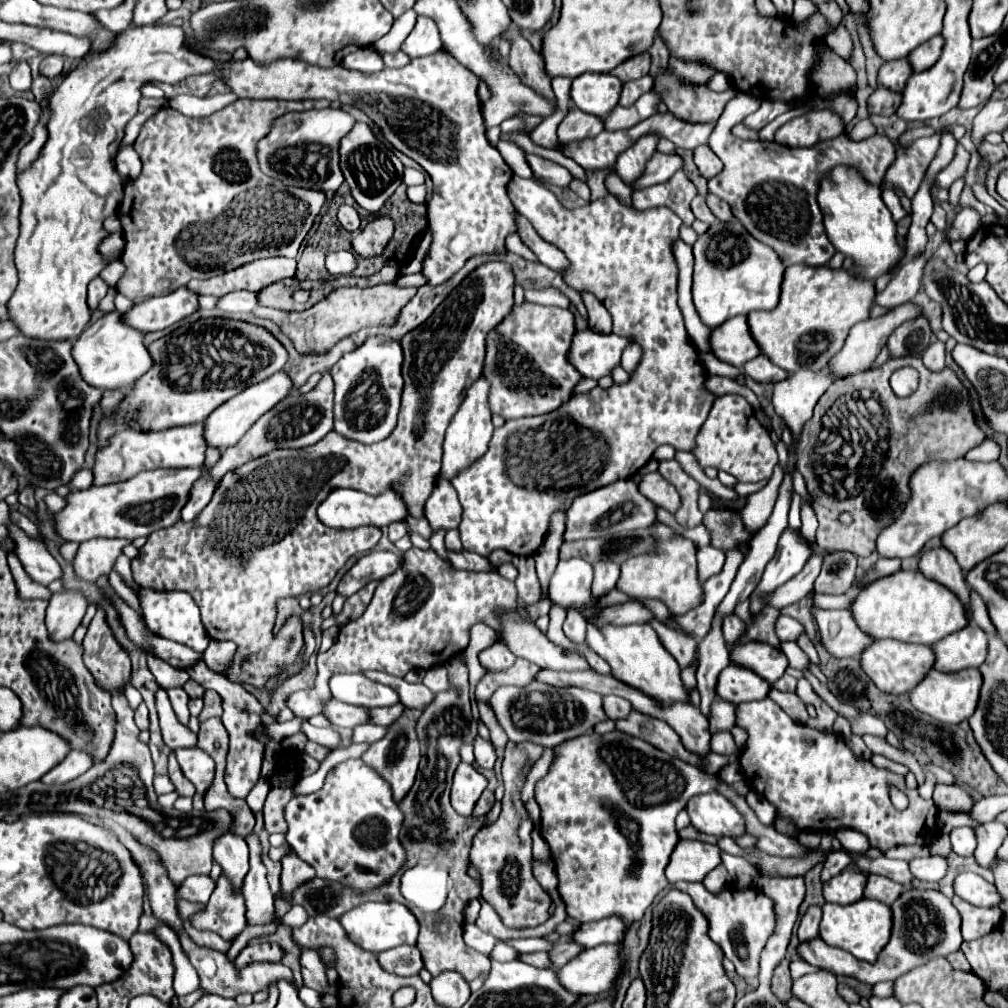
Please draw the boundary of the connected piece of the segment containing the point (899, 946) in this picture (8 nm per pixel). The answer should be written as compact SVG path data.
M904 888L904 892L890 904L892 910L892 936L888 944L878 954L876 962L862 962L854 958L844 958L844 950L832 948L824 944L822 938L814 938L810 942L802 942L798 946L800 956L820 968L828 970L836 976L850 976L864 984L878 984L886 980L896 980L898 976L910 972L912 968L924 966L928 960L938 956L948 956L950 952L956 952L962 944L960 936L960 914L940 890L926 890L926 888Z

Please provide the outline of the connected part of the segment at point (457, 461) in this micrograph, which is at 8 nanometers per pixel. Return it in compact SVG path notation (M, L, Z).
M480 376L478 382L474 382L474 386L470 386L470 390L466 392L466 400L462 402L460 410L454 414L448 430L446 430L446 438L444 438L444 456L442 456L442 478L452 482L460 472L464 472L466 468L470 468L476 460L480 460L486 450L488 450L488 442L492 438L492 420L490 420L490 410L486 404L486 396L488 396L488 384L486 378Z

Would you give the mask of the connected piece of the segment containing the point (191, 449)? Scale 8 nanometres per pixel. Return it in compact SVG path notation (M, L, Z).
M190 424L190 426L178 426L168 428L160 432L116 432L108 446L98 448L96 460L92 466L94 484L114 484L124 482L136 476L142 470L156 470L156 468L198 468L204 462L206 442L202 440L202 424Z

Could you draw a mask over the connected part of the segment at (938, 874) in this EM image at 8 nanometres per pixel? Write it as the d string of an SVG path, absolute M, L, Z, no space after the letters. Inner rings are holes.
M940 856L910 860L910 872L922 882L938 882L946 874L946 860Z

